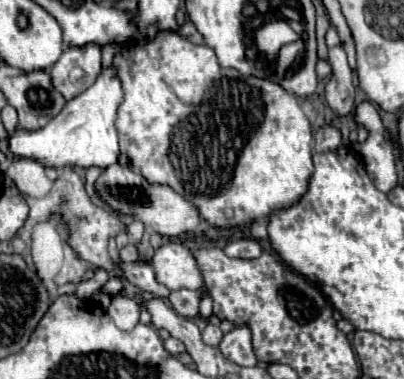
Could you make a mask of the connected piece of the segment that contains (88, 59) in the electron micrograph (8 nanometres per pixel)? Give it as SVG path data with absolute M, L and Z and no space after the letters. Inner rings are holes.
M86 45L66 49L50 69L50 77L54 87L68 101L86 91L96 81L100 71L100 47ZM76 71L82 71L82 75L76 75Z

